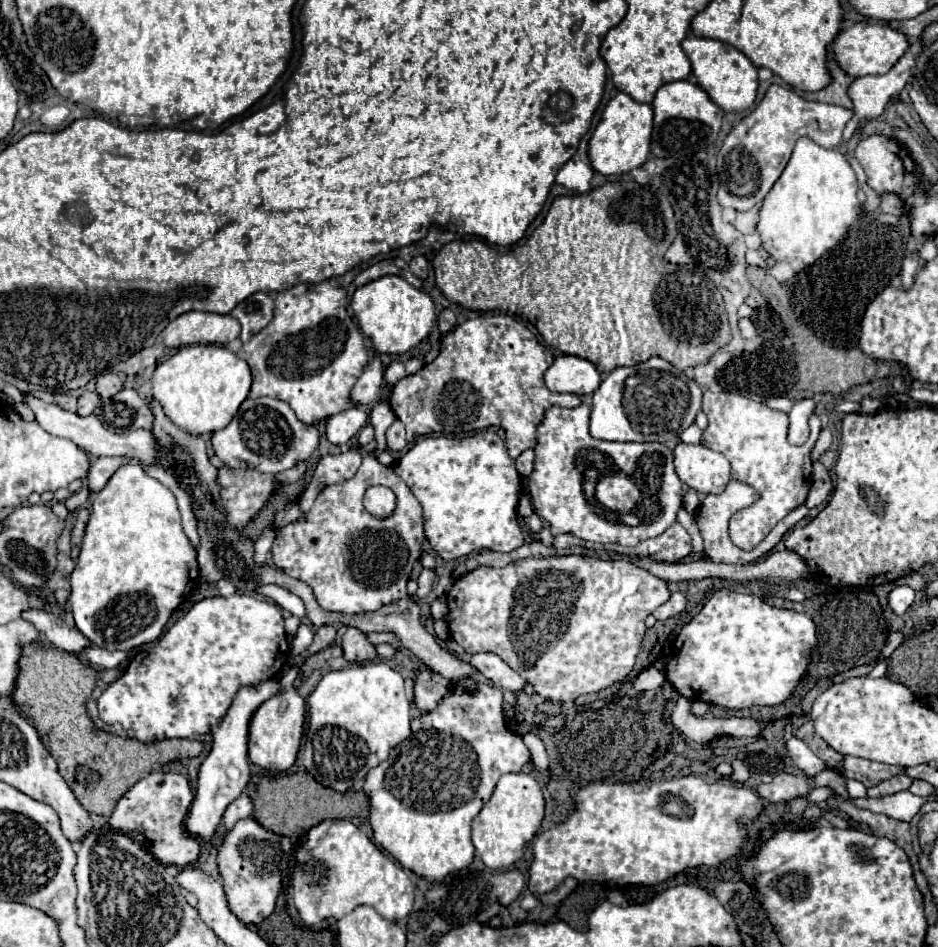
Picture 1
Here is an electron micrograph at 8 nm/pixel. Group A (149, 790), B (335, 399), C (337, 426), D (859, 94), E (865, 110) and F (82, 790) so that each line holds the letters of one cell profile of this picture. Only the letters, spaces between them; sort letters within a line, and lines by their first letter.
A
B
C
D E
F

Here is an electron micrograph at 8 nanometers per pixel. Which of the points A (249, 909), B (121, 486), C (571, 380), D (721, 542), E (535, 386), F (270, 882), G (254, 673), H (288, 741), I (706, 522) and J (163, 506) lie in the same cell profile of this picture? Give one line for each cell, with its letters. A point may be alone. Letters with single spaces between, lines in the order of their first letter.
A F
B J
C
D I
E
G
H

